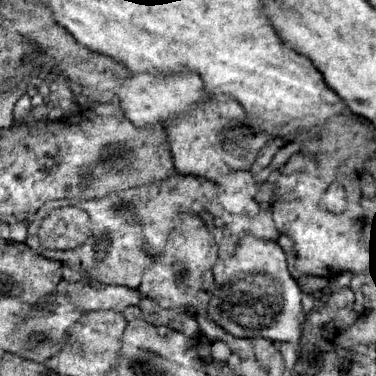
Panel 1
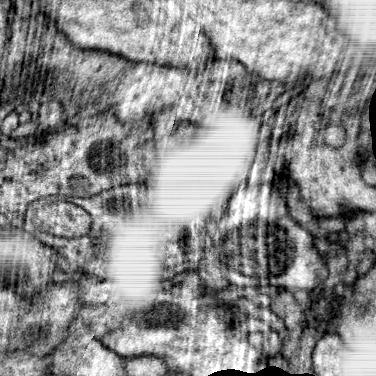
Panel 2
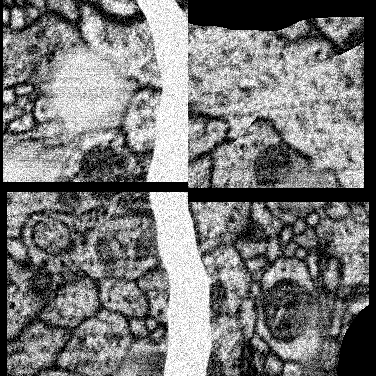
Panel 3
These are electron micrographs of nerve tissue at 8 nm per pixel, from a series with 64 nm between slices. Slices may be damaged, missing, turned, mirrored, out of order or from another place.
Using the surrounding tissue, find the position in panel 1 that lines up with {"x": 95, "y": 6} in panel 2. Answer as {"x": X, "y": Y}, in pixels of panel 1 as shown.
{"x": 96, "y": 12}

